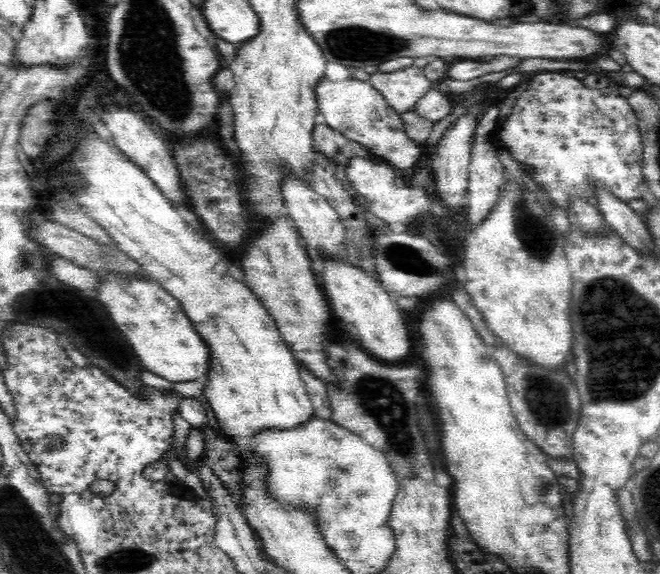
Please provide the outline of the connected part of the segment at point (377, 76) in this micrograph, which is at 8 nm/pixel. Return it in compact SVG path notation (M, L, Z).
M415 66L387 73L377 71L369 74L368 81L400 115L412 112L415 102L435 88L434 82L428 80L423 69Z

